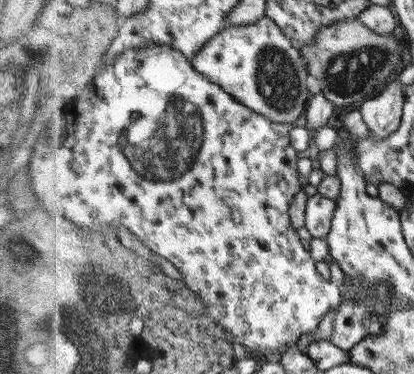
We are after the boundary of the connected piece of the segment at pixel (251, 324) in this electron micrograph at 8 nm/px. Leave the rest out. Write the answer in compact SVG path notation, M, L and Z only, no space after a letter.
M151 45L141 49L129 49L115 61L107 63L92 76L92 85L83 95L83 108L79 124L86 120L85 128L67 128L65 142L63 130L53 130L47 126L39 136L39 142L25 148L22 160L27 162L31 174L32 186L48 214L62 214L69 226L84 229L98 225L110 225L111 228L127 227L135 236L152 251L169 260L183 275L188 288L193 290L207 304L207 315L217 324L230 332L237 343L246 346L257 355L280 354L283 357L287 348L297 348L299 338L303 334L315 333L324 316L338 308L342 302L342 290L339 281L327 284L315 268L313 258L303 248L299 232L291 222L291 206L302 189L299 183L299 150L291 142L293 124L278 123L268 119L251 107L239 102L234 94L229 93L223 86L201 73L187 55L171 45Z

